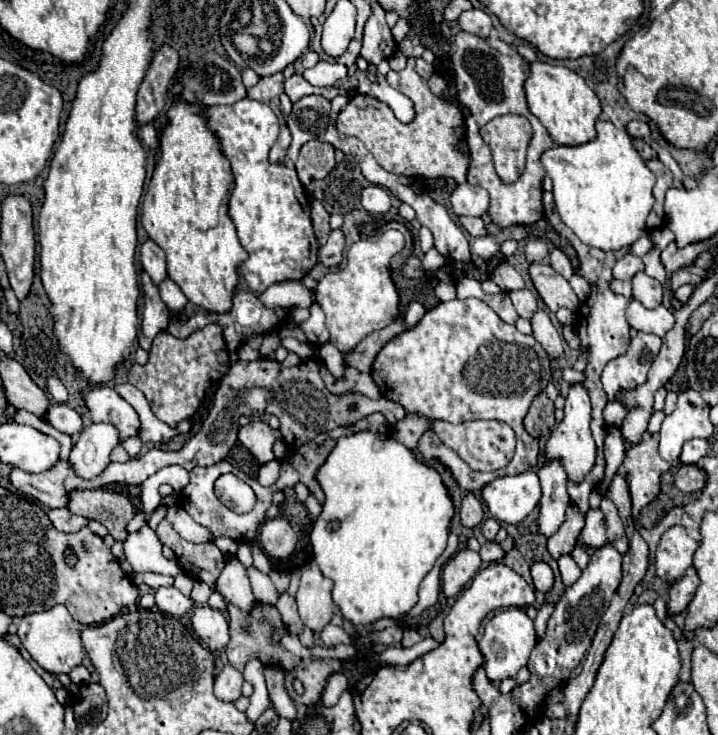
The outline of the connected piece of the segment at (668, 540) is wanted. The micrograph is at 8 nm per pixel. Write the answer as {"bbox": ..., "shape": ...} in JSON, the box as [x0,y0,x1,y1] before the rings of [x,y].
{"bbox":[656,526,698,582],"shape":[[[672,526],[662,534],[656,550],[656,574],[664,582],[676,582],[690,566],[698,542],[692,540],[684,526]]]}

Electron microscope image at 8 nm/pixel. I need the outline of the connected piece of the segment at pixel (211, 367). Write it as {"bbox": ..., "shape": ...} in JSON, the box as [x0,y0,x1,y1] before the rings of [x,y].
{"bbox":[128,324,230,426],"shape":[[[208,324],[192,332],[188,338],[174,338],[162,332],[154,338],[144,366],[132,364],[128,382],[144,392],[152,412],[168,426],[178,426],[184,418],[191,418],[203,402],[206,390],[214,380],[220,380],[230,368],[230,352],[222,338],[220,324]]]}

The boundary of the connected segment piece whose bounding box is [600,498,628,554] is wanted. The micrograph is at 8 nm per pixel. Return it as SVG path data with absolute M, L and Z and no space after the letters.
M608 498L602 500L600 504L602 512L606 514L606 524L608 524L608 542L620 552L620 554L626 554L628 550L628 538L626 538L626 532L624 532L624 524L618 516L618 510L614 506L614 502L610 502Z

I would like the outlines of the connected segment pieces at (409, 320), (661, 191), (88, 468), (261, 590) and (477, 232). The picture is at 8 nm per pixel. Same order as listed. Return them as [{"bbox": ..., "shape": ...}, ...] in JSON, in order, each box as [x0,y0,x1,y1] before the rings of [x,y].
[{"bbox":[404,302,424,328],"shape":[[[412,302],[410,306],[408,306],[408,310],[406,310],[406,316],[404,316],[404,320],[406,320],[406,326],[408,328],[412,328],[412,326],[416,326],[418,324],[418,320],[424,316],[424,306],[422,304],[418,304],[418,302]]]},{"bbox":[646,158,674,216],"shape":[[[654,158],[654,160],[648,160],[646,162],[646,166],[656,174],[656,178],[658,178],[658,182],[656,182],[656,186],[654,186],[654,190],[652,190],[652,194],[654,194],[654,212],[658,214],[658,216],[662,216],[662,208],[664,208],[664,194],[666,194],[666,190],[668,188],[672,188],[674,186],[674,182],[672,182],[672,172],[658,160],[658,158]]]},{"bbox":[70,424,120,478],"shape":[[[90,424],[80,432],[70,454],[70,464],[82,478],[96,478],[108,464],[110,452],[120,444],[118,430],[110,424]]]},{"bbox":[246,566,278,606],"shape":[[[254,566],[246,568],[246,574],[250,578],[250,584],[252,584],[252,592],[256,596],[256,602],[258,604],[272,604],[274,606],[274,602],[278,600],[278,592],[276,592],[270,576],[264,574],[264,572],[260,572]]]},{"bbox":[460,216,486,236],"shape":[[[460,216],[460,224],[462,224],[462,226],[464,226],[472,236],[486,236],[482,218],[474,218],[474,216]]]}]

